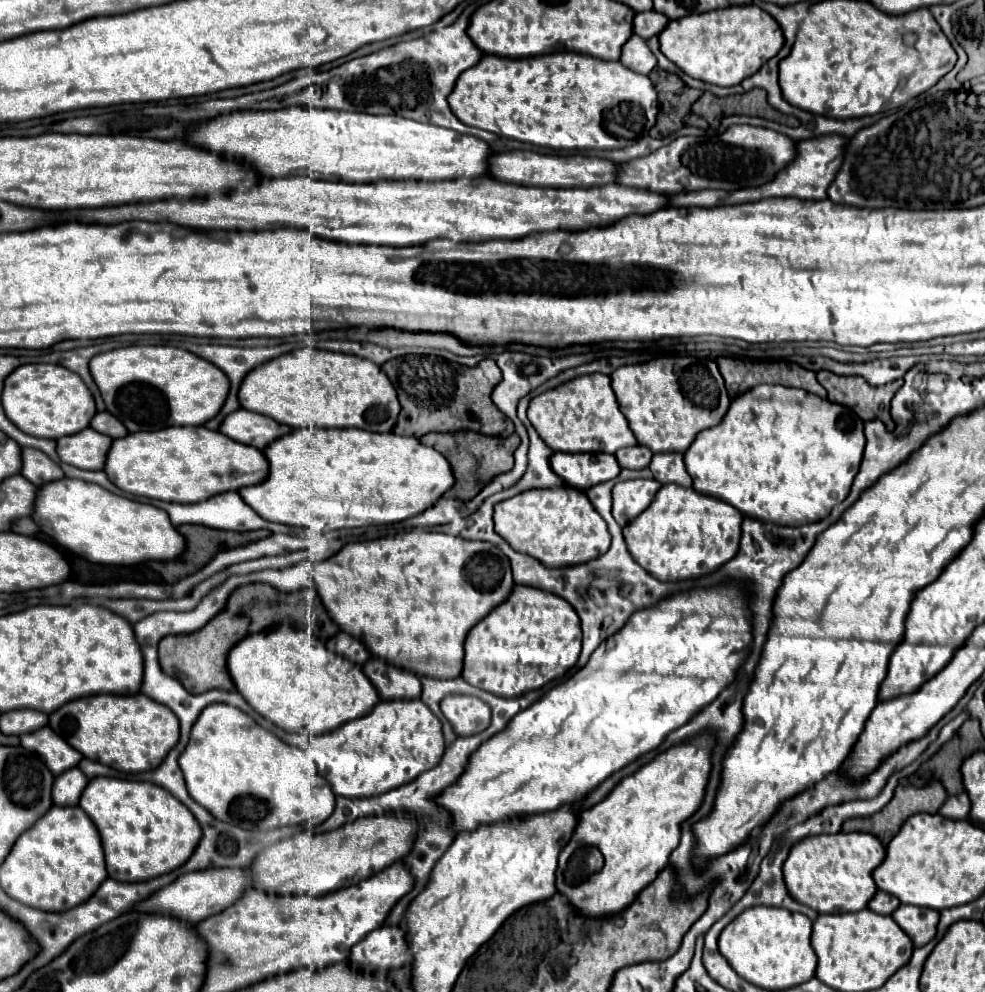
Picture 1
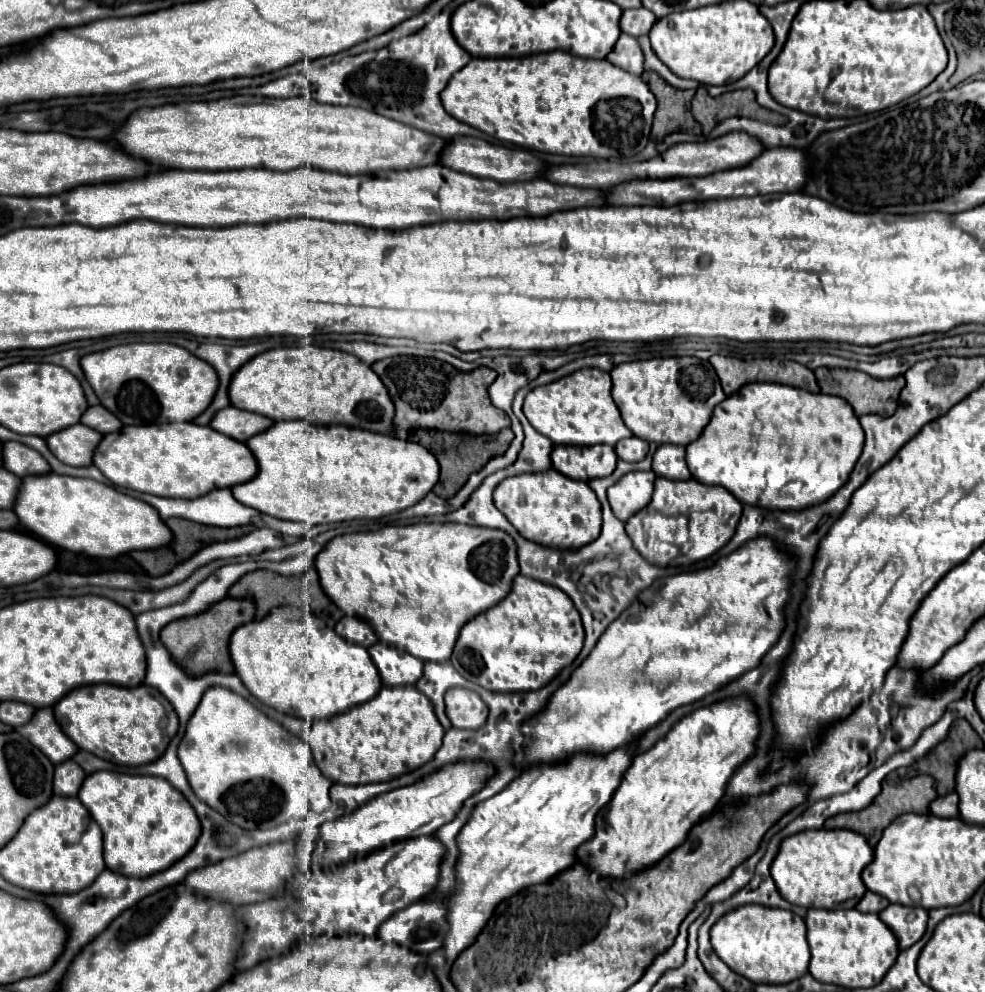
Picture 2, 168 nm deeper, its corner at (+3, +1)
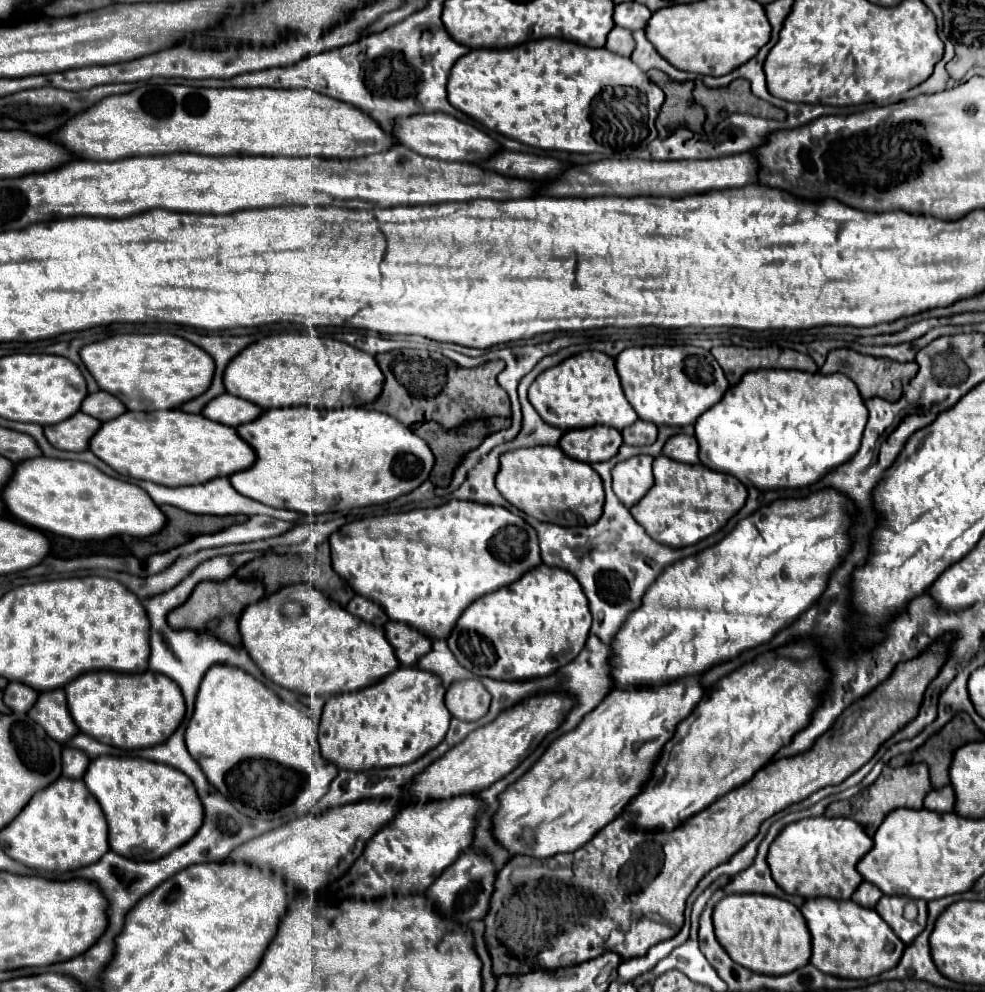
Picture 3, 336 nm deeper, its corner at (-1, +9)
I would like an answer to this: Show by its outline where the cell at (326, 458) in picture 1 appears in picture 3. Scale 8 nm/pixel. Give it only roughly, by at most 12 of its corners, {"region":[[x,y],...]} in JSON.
{"region":[[363,406],[269,408],[233,488],[307,514],[391,502],[435,462]]}

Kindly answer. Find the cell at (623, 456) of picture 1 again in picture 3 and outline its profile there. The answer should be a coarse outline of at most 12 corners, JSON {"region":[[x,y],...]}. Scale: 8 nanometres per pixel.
{"region":[[645,420],[621,430],[625,444],[647,446],[657,440],[657,426]]}

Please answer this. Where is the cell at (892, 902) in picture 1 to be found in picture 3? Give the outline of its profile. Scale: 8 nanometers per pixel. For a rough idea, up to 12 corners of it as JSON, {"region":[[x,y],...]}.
{"region":[[861,882],[851,900],[875,908],[883,892],[875,884]]}

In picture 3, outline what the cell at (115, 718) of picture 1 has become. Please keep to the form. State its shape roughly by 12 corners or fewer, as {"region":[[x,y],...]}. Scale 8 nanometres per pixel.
{"region":[[95,670],[69,682],[81,732],[125,750],[185,716],[169,676]]}

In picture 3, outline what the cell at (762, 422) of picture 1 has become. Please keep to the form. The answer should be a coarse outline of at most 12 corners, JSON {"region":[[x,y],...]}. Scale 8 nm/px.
{"region":[[755,370],[695,424],[701,464],[801,488],[861,446],[843,374]]}

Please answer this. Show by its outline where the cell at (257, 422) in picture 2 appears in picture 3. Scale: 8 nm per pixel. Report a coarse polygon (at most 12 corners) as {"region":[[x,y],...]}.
{"region":[[233,394],[213,398],[203,416],[227,426],[259,418],[263,408]]}

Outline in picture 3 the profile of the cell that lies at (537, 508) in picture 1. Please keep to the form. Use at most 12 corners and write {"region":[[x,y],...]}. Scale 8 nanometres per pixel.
{"region":[[559,446],[501,454],[497,490],[537,520],[595,524],[601,476]]}

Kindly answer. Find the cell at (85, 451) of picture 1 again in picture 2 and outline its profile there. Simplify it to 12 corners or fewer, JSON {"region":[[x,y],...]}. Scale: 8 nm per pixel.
{"region":[[75,424],[47,438],[69,466],[91,466],[101,434]]}

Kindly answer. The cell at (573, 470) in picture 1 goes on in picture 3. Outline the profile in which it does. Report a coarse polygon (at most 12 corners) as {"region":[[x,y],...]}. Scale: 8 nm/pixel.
{"region":[[611,426],[567,430],[563,452],[579,462],[609,460],[623,444]]}

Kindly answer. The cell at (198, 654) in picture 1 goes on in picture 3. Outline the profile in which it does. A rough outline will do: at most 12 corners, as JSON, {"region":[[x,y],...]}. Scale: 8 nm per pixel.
{"region":[[205,580],[167,620],[241,646],[239,616],[259,580]]}

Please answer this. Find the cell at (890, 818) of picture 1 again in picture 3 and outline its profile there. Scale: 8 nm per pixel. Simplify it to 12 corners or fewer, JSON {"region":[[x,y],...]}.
{"region":[[925,764],[887,766],[873,786],[833,802],[825,816],[853,818],[873,836],[895,808],[923,808]]}

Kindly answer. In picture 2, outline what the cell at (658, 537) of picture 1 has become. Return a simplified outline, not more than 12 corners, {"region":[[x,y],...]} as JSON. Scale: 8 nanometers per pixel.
{"region":[[655,480],[625,522],[655,566],[721,550],[743,504],[721,486]]}

